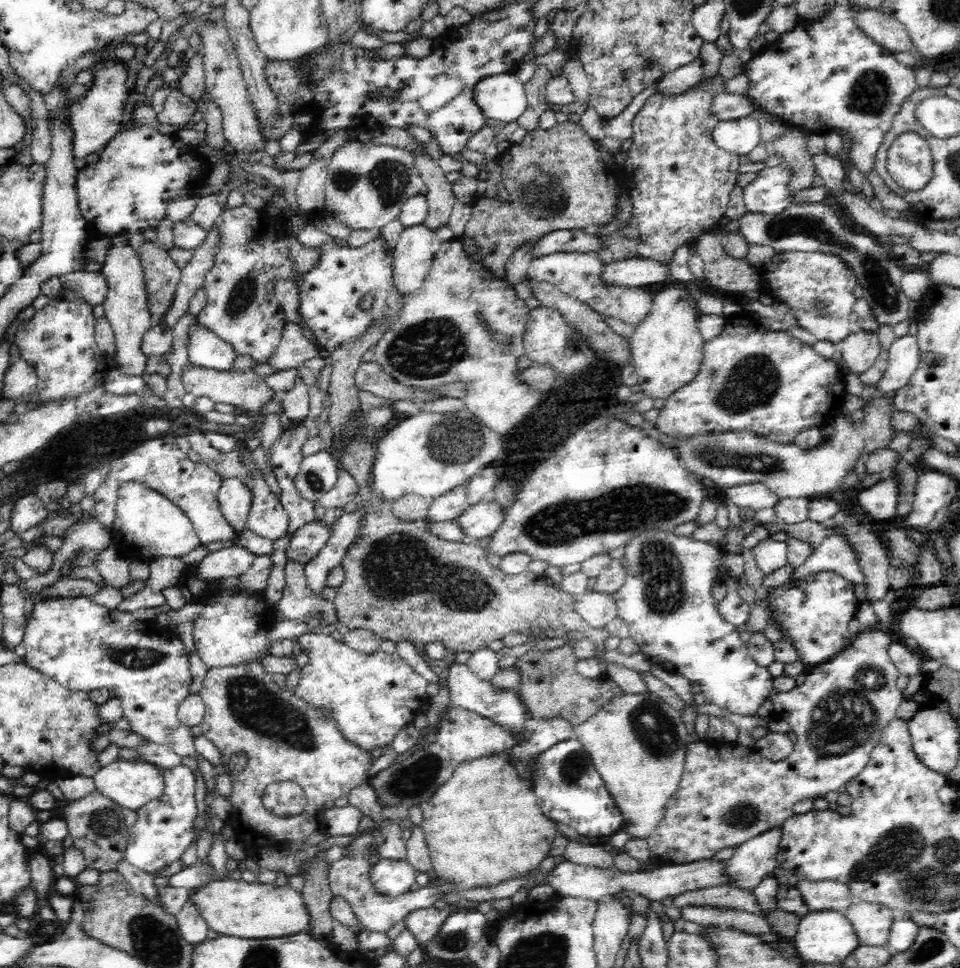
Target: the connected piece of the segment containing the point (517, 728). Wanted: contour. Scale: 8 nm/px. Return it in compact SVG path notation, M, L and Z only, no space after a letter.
M453 662L448 667L448 692L450 693L450 704L455 707L462 707L471 710L472 713L483 715L484 718L495 720L500 727L517 734L519 738L517 744L526 742L532 737L532 728L526 728L526 722L530 720L524 705L514 697L514 693L509 690L497 690L492 686L492 682L481 682L468 669L467 664L456 664Z

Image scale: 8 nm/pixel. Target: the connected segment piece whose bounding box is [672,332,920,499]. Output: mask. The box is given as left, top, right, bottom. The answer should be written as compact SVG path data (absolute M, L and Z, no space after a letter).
M911 332L902 337L896 337L892 342L889 351L889 364L884 371L882 378L875 384L877 393L870 399L863 408L864 419L857 423L854 419L846 417L840 413L830 422L834 429L834 434L824 438L822 444L811 449L802 449L796 444L778 444L773 440L758 436L750 431L726 432L722 434L694 434L694 435L674 435L677 438L675 447L672 448L677 454L677 461L688 472L696 474L701 478L709 478L724 489L733 486L740 486L752 483L764 483L779 498L807 498L812 499L820 496L830 497L830 494L842 489L844 478L853 475L854 466L858 460L865 459L873 450L884 448L888 440L894 438L896 430L890 423L892 412L894 412L894 396L896 391L908 384L910 377L919 366L920 351L917 345L917 338Z

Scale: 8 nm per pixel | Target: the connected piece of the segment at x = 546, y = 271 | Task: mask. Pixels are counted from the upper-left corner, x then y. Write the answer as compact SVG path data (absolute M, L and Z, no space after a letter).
M558 252L550 256L533 258L526 276L541 283L553 284L564 294L592 306L592 309L602 316L614 317L634 329L638 328L651 313L653 294L646 292L642 287L606 285L600 277L605 265L594 252Z

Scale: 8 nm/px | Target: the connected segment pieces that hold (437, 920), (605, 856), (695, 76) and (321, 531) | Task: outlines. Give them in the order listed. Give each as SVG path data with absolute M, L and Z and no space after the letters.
M454 905L445 909L421 908L404 917L403 922L405 928L408 928L408 931L416 937L418 944L423 946L439 937L439 934L443 932L442 926L448 916L456 910L457 907Z
M568 838L565 850L565 860L584 866L596 868L614 868L614 855L606 851L602 845L585 845L580 841Z
M698 57L691 64L684 65L674 72L665 74L656 86L656 93L664 95L682 94L688 87L700 83L702 78L702 58Z
M316 520L297 528L292 533L287 558L305 566L326 546L330 533L330 526L322 525L321 521Z

